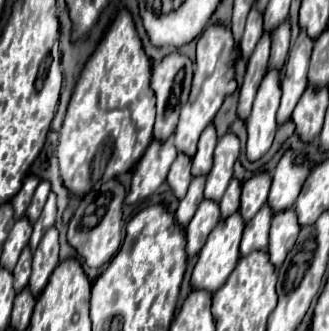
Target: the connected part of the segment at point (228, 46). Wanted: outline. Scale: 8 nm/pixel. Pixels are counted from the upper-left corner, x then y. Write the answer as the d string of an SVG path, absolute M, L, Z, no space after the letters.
M213 23L209 25L203 35L197 41L197 63L195 63L195 75L193 75L193 87L189 95L189 103L181 109L181 119L175 131L175 145L181 153L193 157L197 153L197 141L203 129L213 121L215 113L219 111L225 95L233 93L237 89L237 83L233 79L233 59L239 55L235 49L235 41L231 31L221 25Z

